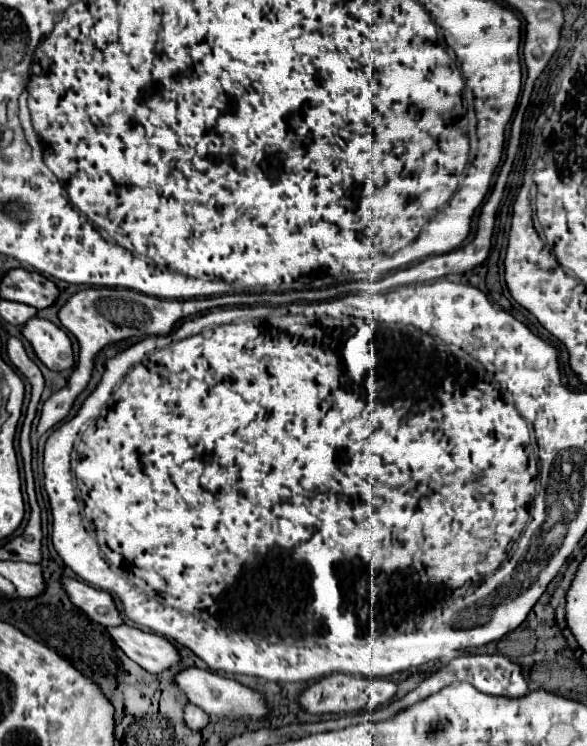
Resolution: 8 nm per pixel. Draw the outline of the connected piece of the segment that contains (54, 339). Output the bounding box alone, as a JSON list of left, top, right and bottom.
[21,317,75,371]

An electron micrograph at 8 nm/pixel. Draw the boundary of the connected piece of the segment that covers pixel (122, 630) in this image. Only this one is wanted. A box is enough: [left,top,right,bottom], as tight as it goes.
[107,623,179,673]

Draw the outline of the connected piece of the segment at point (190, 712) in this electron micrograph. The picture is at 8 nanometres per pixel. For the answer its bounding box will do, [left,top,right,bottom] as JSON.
[183,703,209,729]

